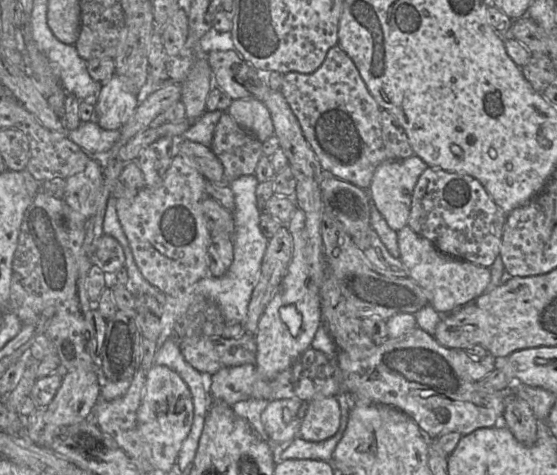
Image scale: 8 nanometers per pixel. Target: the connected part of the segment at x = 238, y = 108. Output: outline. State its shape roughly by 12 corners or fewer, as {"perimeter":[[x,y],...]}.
{"perimeter":[[235,99],[227,111],[261,143],[274,135],[260,100]]}

